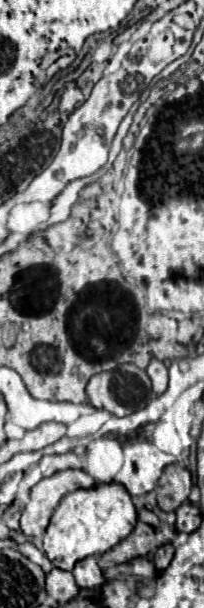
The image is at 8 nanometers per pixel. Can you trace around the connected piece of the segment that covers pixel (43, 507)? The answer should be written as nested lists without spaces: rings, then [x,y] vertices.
[[[59,471],[47,479],[41,479],[29,495],[29,503],[23,507],[21,513],[21,533],[27,537],[41,537],[49,525],[49,517],[53,515],[55,507],[59,505],[61,497],[75,491],[75,489],[89,489],[95,481],[85,471]]]

